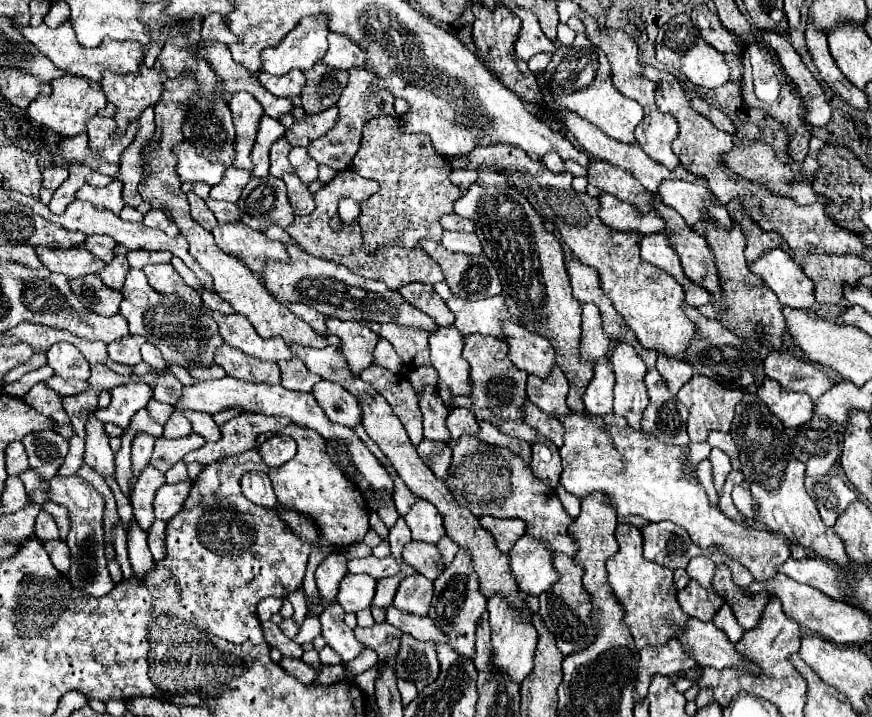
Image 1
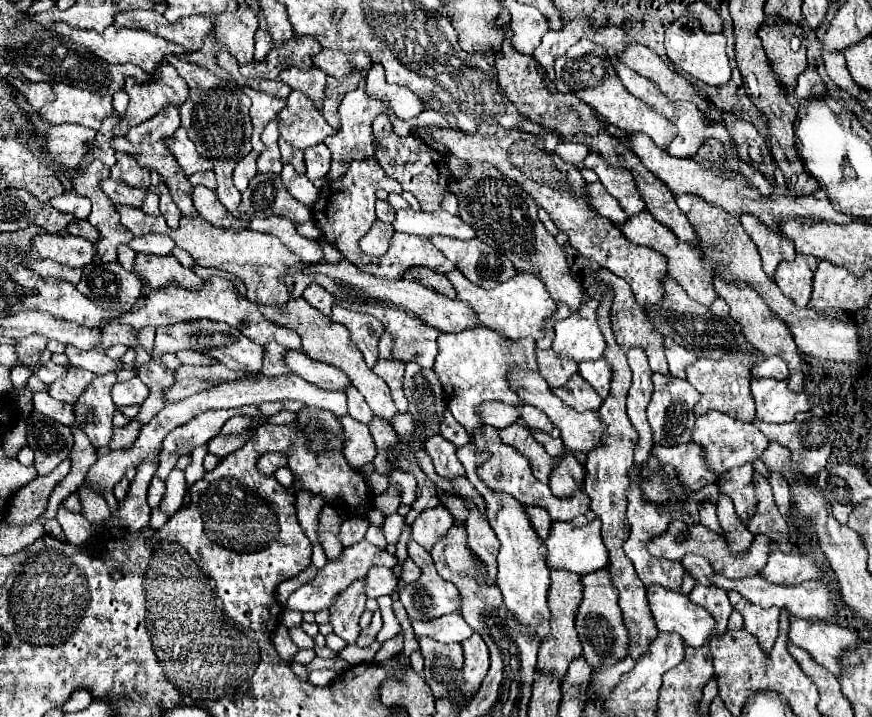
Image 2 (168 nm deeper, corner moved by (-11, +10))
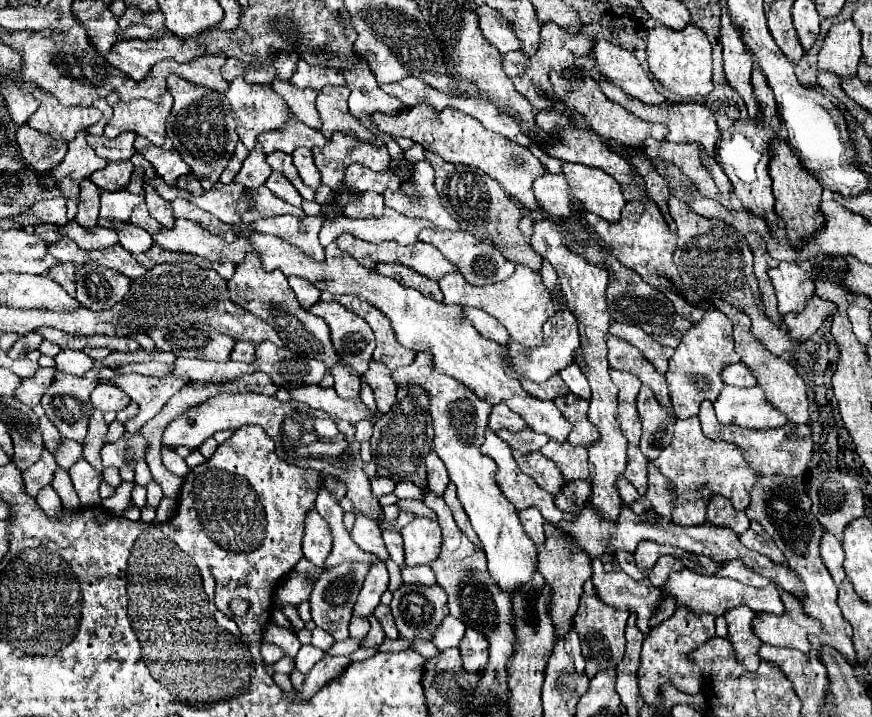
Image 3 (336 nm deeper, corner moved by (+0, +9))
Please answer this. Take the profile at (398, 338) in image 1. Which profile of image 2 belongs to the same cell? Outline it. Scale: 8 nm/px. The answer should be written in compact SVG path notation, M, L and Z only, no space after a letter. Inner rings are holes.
M375 307L375 317L393 337L393 359L399 359L403 363L415 361L425 369L433 367L437 357L437 329L421 325L407 313L391 307Z

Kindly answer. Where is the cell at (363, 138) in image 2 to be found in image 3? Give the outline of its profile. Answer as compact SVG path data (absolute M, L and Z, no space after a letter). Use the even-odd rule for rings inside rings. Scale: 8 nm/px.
M334 132L324 148L314 148L314 162L322 174L322 184L330 186L334 192L342 192L346 166L358 162L380 172L389 169L390 155L384 146L374 146L360 138Z

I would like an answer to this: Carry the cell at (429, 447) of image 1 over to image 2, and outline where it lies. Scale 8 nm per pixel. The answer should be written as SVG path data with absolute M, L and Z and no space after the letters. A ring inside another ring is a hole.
M441 435L437 437L431 437L427 439L427 453L429 457L433 459L433 465L435 465L435 471L441 475L441 477L447 477L447 479L455 479L455 477L461 477L463 475L463 465L461 461L457 459L455 455L455 445L451 445L447 439L443 439Z

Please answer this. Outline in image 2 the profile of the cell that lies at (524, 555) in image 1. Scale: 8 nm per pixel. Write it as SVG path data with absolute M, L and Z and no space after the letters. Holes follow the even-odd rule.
M583 515L567 521L567 523L553 523L549 539L543 541L549 549L547 555L547 565L553 569L567 569L579 575L587 575L595 569L605 569L607 567L607 549L601 541L601 521L595 517L593 521L585 519Z

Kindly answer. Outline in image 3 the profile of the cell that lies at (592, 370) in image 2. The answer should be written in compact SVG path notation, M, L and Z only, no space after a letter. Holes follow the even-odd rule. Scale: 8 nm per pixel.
M572 364L572 366L564 368L564 370L560 370L560 376L562 376L562 380L566 382L566 386L570 388L572 394L576 394L576 396L580 396L580 398L584 398L584 400L590 398L588 380L586 380L586 376L582 374L582 370L580 370L578 364Z

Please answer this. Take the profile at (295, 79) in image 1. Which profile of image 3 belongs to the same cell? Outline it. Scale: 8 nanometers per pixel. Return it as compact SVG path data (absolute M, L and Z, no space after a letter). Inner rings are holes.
M276 78L272 82L272 88L284 98L284 102L292 110L292 114L296 114L296 118L300 118L306 126L312 126L312 128L320 130L320 116L318 116L318 110L314 106L314 100L318 96L316 90L312 90L312 88L300 90L294 84L284 82L280 78Z

